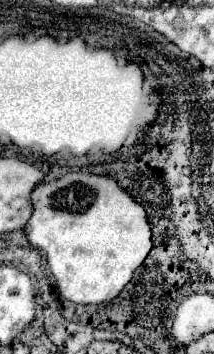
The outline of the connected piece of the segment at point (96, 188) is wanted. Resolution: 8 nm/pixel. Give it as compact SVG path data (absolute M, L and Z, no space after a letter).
M69 172L53 182L39 182L31 194L33 214L25 224L29 246L47 254L57 290L77 304L113 300L151 252L151 226L137 204L113 178Z

